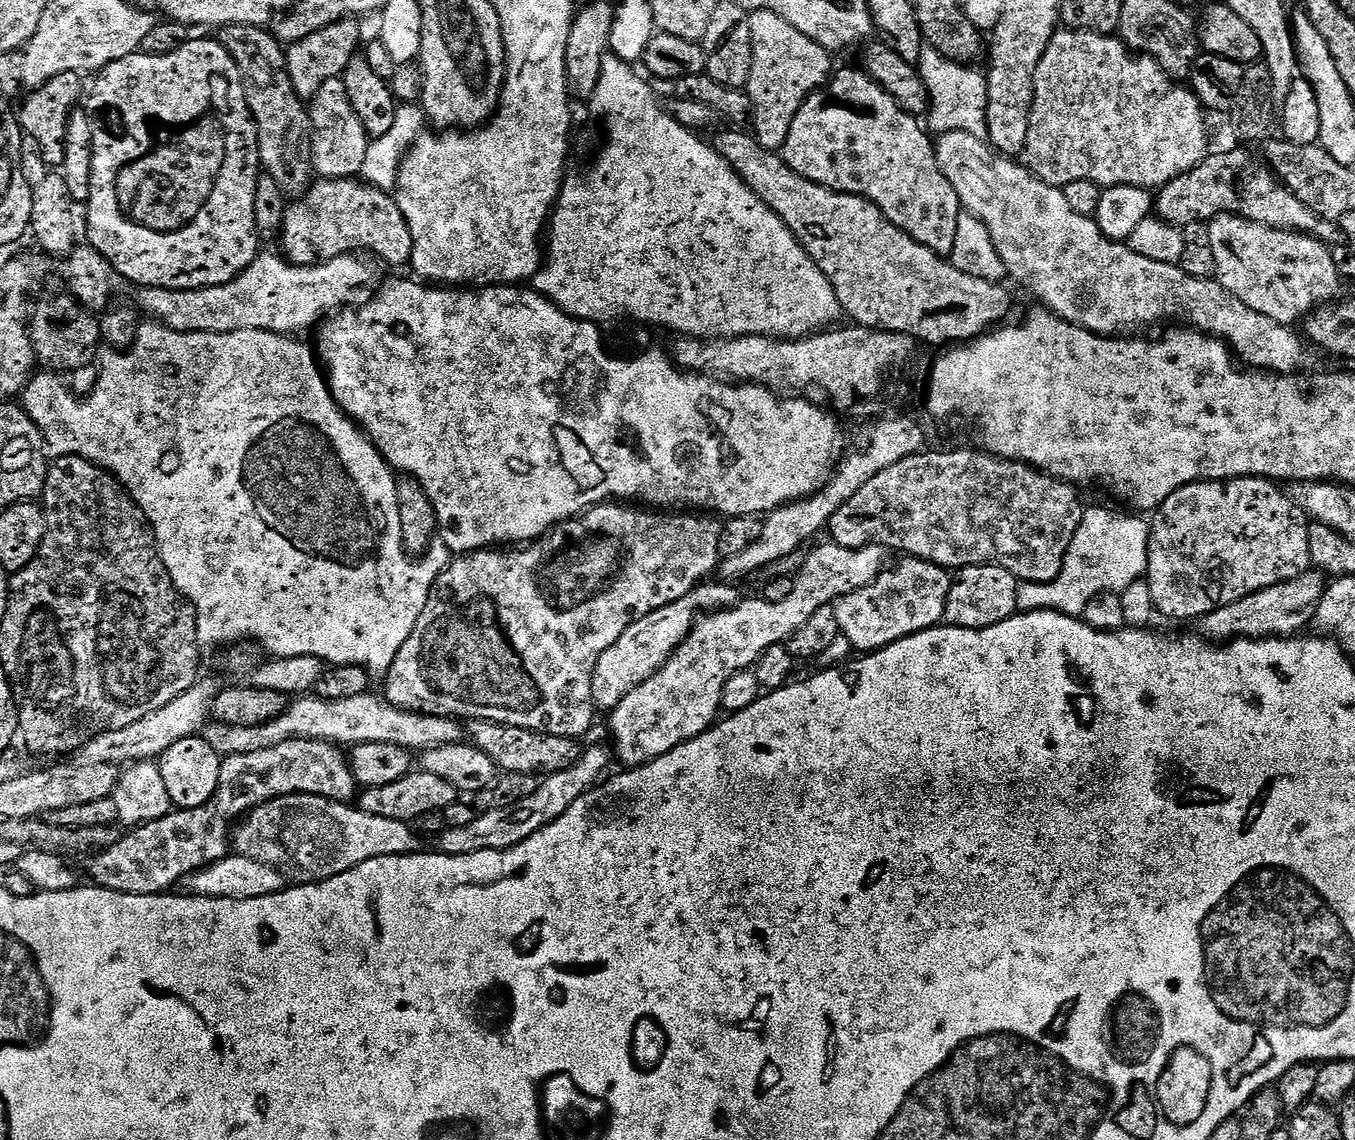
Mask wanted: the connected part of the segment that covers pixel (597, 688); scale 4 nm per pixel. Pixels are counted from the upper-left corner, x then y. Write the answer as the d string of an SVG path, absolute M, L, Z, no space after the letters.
M679 600L646 614L625 630L618 642L610 646L610 650L600 655L596 670L592 674L592 703L597 709L616 708L627 692L636 688L641 680L654 675L656 669L664 664L673 650L687 638L688 631L702 612L698 605L687 604L684 600Z

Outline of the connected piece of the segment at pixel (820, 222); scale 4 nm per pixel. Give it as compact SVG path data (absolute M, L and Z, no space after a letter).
M752 142L748 148L748 160L756 164L742 179L774 214L778 214L796 241L810 254L810 258L822 270L840 303L840 311L849 316L853 325L874 328L878 332L897 332L912 337L913 341L925 340L928 344L952 346L957 342L975 340L1008 316L1012 300L1003 283L986 282L970 274L962 274L945 257L934 255L926 246L910 238L901 228L895 228L882 214L877 204L864 196L851 196L849 192L835 192L821 184L802 178L785 162L783 155L771 152L771 147Z

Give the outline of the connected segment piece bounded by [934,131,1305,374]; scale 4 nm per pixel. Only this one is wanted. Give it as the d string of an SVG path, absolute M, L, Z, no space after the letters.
M950 131L941 133L934 143L939 169L946 174L950 186L954 186L961 209L967 215L978 218L990 232L994 250L998 250L998 258L1002 258L1004 263L1005 273L1013 276L1026 291L1033 292L1041 300L1037 301L1055 316L1078 324L1088 332L1111 337L1127 333L1124 332L1127 328L1140 328L1143 324L1156 324L1159 320L1176 320L1172 322L1183 322L1205 336L1215 336L1217 340L1224 341L1241 361L1244 359L1248 363L1245 365L1249 369L1288 374L1299 362L1305 345L1299 335L1296 337L1292 333L1295 331L1291 327L1275 324L1270 318L1250 310L1250 306L1229 294L1215 278L1199 280L1183 272L1183 267L1154 262L1154 258L1138 254L1127 243L1106 238L1093 217L1074 214L1074 210L1070 210L1059 187L1041 180L1035 172L1015 159L1004 158L1001 164L996 164L993 149L981 137L964 131Z

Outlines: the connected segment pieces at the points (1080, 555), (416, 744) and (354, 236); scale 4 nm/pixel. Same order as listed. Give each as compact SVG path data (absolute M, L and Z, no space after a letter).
M1085 507L1082 522L1070 542L1058 578L1054 578L1048 584L1017 583L1017 609L1025 612L1039 612L1041 610L1065 612L1068 616L1079 617L1086 604L1096 595L1103 592L1121 593L1126 586L1130 586L1135 580L1141 579L1148 571L1148 533L1150 524L1147 519L1141 518L1139 515L1131 515L1115 516L1108 508Z
M308 694L303 698L296 698L289 703L286 711L278 718L266 722L262 726L250 726L249 728L231 728L225 724L213 723L207 729L206 739L217 752L224 756L244 754L254 750L266 750L266 746L276 746L283 740L326 740L329 744L337 746L355 746L366 742L390 742L394 746L402 746L419 754L425 748L437 748L447 744L459 744L462 740L462 728L459 728L457 721L451 716L439 714L427 714L423 716L420 710L405 710L403 707L388 703L387 699L379 695L365 694L358 698L346 698L345 700L322 700L315 695Z
M356 178L347 180L317 179L303 196L293 199L284 214L282 237L283 255L289 264L318 264L333 260L336 256L373 252L388 264L407 265L412 259L412 235L404 221L402 210L385 189L361 182Z

